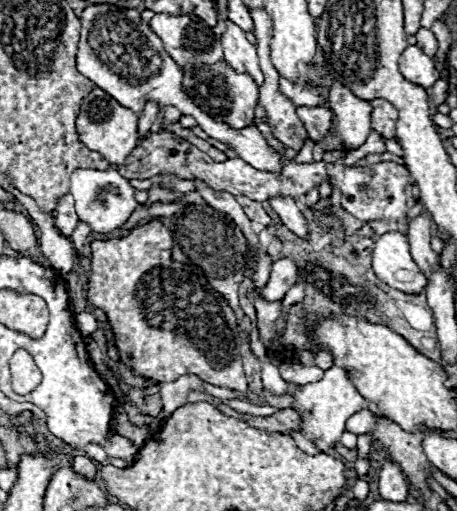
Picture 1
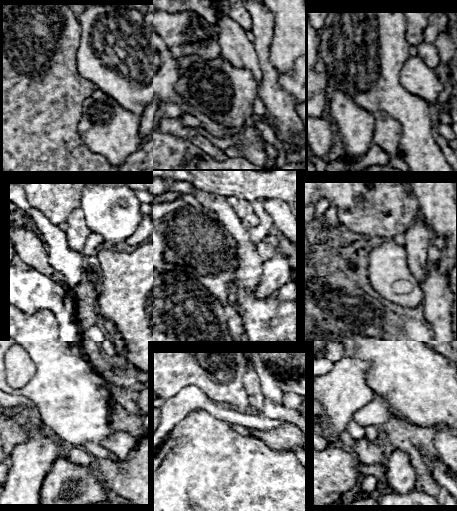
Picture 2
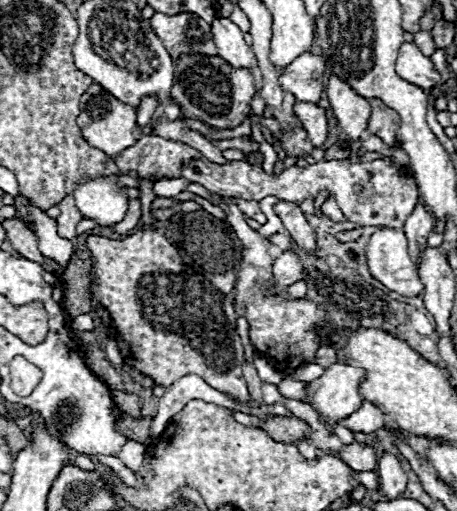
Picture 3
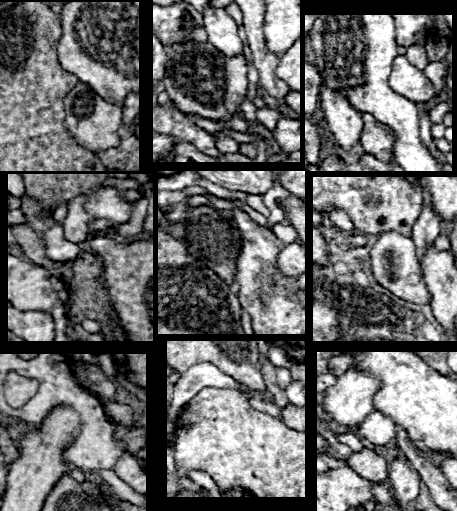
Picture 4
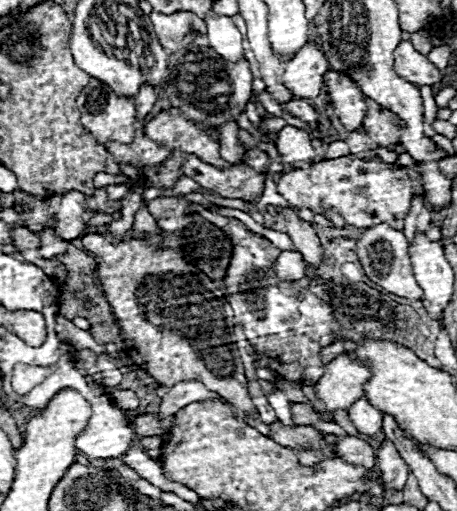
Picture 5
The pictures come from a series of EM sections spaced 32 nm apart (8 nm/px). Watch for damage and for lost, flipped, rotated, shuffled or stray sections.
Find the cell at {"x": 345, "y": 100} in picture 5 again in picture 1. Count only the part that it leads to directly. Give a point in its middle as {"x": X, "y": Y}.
{"x": 354, "y": 116}

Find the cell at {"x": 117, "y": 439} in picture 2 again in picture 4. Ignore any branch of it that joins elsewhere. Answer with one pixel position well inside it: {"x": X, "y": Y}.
{"x": 132, "y": 473}

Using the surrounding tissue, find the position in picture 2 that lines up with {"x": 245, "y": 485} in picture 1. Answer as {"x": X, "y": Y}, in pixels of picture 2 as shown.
{"x": 246, "y": 497}

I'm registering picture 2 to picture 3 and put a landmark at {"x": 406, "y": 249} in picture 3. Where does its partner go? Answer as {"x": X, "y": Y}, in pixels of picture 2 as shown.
{"x": 404, "y": 261}

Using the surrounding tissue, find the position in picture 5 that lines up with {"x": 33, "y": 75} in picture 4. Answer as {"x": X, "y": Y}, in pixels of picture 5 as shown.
{"x": 47, "y": 74}

